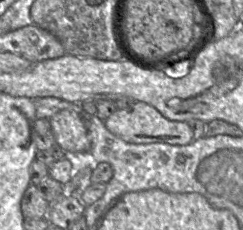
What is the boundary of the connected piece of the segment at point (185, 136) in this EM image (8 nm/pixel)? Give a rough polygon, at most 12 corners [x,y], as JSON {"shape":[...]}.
{"shape":[[137,101],[104,124],[132,144],[188,145],[186,121]]}

